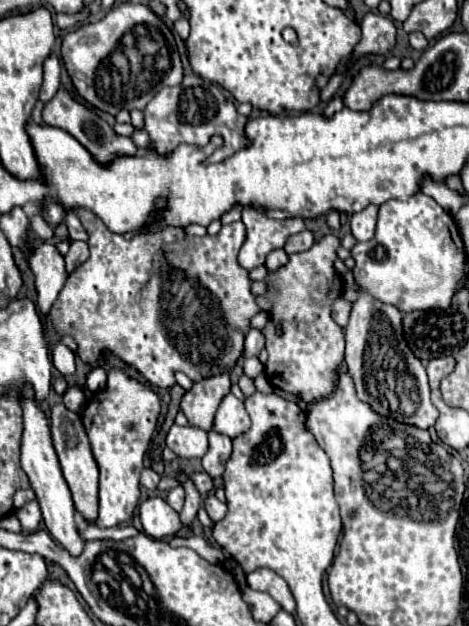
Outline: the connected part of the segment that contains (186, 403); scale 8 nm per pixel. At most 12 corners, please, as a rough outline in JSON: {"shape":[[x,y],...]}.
{"shape":[[230,374],[208,376],[182,396],[190,426],[210,432]]}

